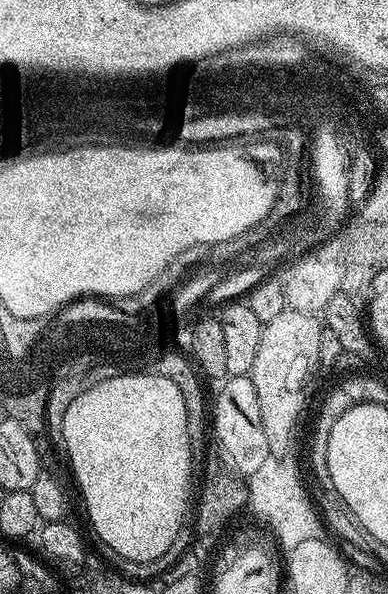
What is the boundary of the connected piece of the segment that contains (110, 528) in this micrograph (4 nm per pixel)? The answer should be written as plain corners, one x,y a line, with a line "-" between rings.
126,373
124,376
106,379
97,386
90,387
84,394
78,394
74,403
66,407
66,419
62,423
62,444
68,452
68,461
72,464
72,473
76,476
76,485
84,496
84,509
88,512
88,521
92,524
94,532
100,536
104,545
113,549
113,554
122,559
134,559
135,561
149,561
158,559
166,547
170,547
178,531
184,528
184,519
188,509
188,449
190,450
190,438
188,436
188,412
186,403
182,399
182,391
170,383
170,379
155,377
144,373

